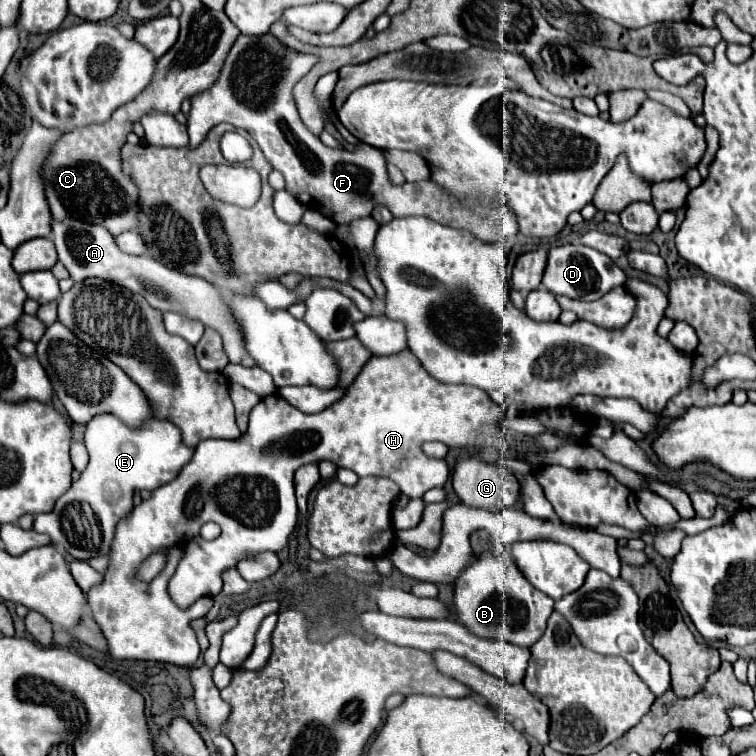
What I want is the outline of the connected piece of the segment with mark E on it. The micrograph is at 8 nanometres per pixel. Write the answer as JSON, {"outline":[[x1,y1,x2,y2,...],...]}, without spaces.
{"outline":[[97,415,87,423,85,447,89,451,89,465,79,481,57,499,51,513,37,515,33,523,37,533,49,535,53,545,65,547,79,561,109,555,117,523,133,509,133,493,139,489,157,489,173,481,195,451,183,443,181,429,169,421,149,419,141,429,131,431,113,415]]}

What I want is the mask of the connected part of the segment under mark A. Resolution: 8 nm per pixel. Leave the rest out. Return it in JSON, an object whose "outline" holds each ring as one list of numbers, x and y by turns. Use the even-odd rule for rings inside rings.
{"outline":[[51,219,51,235,53,235,51,241,55,243,59,261,71,273,71,279,75,283,87,277,99,277,99,279,123,285,131,289,133,293,141,293,149,301,151,307,163,313,165,311,179,313,185,319,193,317,195,321,201,321,203,327,217,331,223,339,223,349,229,361,239,361,241,365,255,365,253,357,245,349,245,337,243,337,239,321,233,315,233,309,227,305,219,289,213,287,209,281,167,269,165,265,161,265,159,261,153,261,147,255,121,253,113,241,113,235,101,225,91,225,91,223,77,221,77,219,65,219,65,221]]}

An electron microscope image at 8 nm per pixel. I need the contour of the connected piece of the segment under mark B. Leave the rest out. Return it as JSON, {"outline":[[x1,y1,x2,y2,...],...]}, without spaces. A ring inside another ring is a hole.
{"outline":[[511,551,501,557,491,553,481,555,473,565,469,565,455,581,455,597,451,615,469,633,483,639,505,639,519,647,531,647,545,631,547,619,553,613,553,599,545,593,533,589,521,571,513,565]]}

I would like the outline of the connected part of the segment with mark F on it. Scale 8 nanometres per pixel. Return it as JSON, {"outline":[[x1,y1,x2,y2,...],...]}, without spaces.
{"outline":[[269,33,265,37,241,37,239,35,237,43,233,45,233,49,223,65,219,79,213,83,211,89,207,89,205,93,199,93,199,97,191,99,191,111,189,111,189,121,187,121,187,133,189,133,187,147,195,149,199,145,199,137,207,135,211,127,215,127,219,123,233,123,237,129,245,129,257,141,259,149,263,151,265,159,273,165,273,169,283,173,287,193,291,193,299,203,307,205,307,209,313,209,313,211,319,211,321,215,327,215,339,227,351,225,355,219,369,217,377,205,383,205,397,219,411,217,411,215,413,217,429,217,441,225,463,229,483,243,499,241,499,233,487,221,479,219,471,211,457,205,457,201,453,201,449,195,445,195,439,187,435,187,433,181,427,179,425,183,417,183,417,185,415,183,405,183,405,185,391,183,381,149,373,149,371,145,365,145,365,143,361,143,357,147,357,151,329,149,319,141,319,137,313,137,305,129,305,125,301,125,301,119,297,117,297,109,295,109,293,97,291,97,291,87,295,85,295,81,299,81,299,77,303,77,313,67,315,61,317,59,313,55,299,55,299,53,285,49]]}

